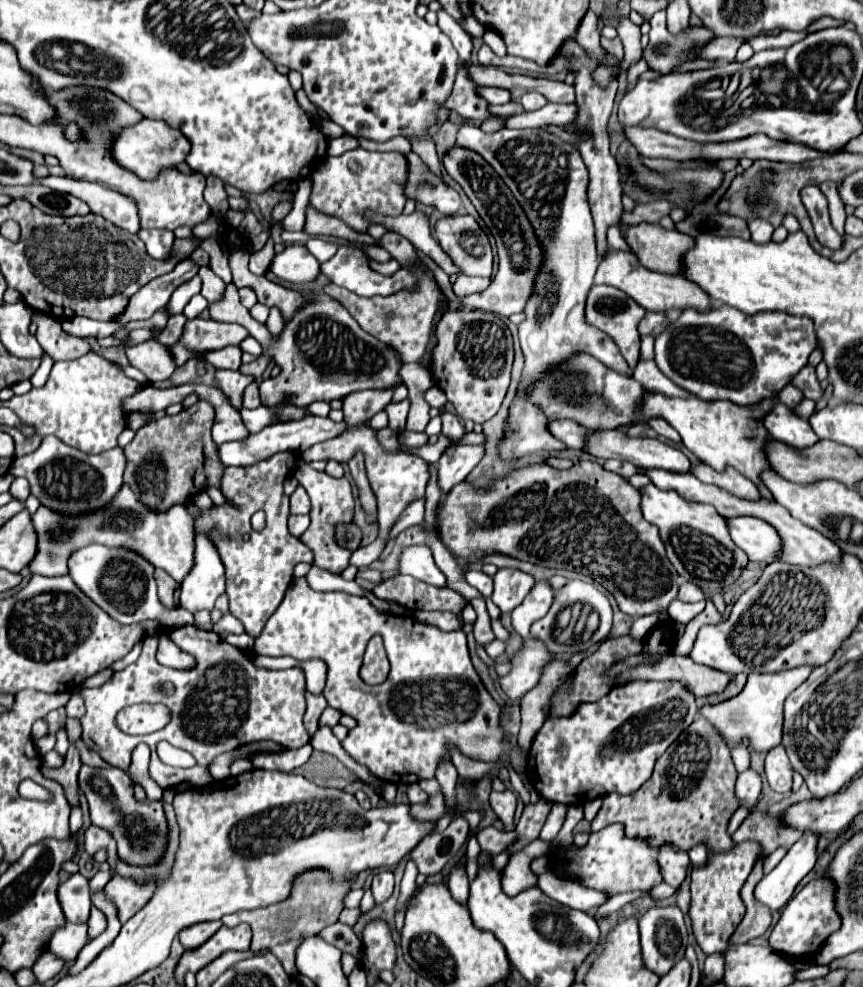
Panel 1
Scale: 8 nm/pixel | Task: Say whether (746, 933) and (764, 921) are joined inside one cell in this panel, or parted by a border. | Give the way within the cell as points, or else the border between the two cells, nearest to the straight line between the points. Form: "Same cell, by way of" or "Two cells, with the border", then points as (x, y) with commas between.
Same cell, by way of (755, 930)

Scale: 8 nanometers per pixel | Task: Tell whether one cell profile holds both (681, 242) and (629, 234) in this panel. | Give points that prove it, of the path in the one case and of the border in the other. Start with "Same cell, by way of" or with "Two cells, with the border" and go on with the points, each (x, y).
Same cell, by way of (639, 231)

